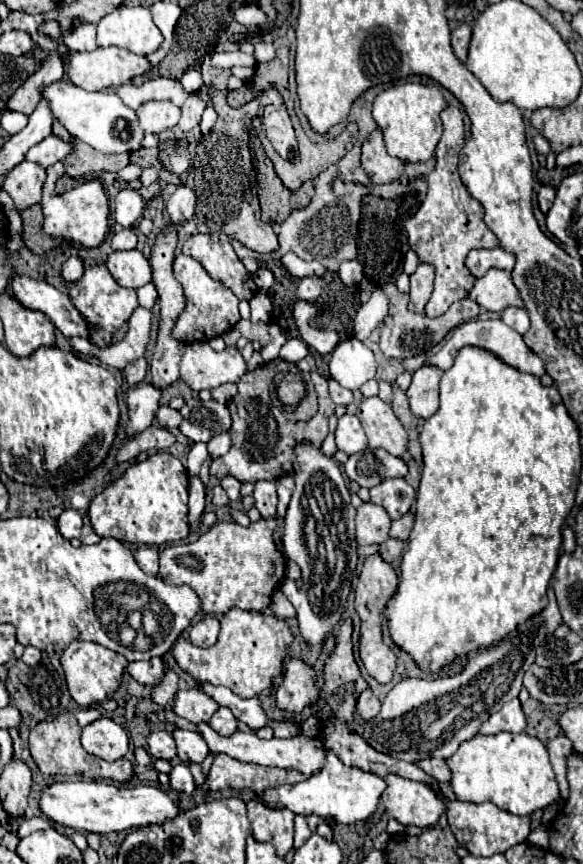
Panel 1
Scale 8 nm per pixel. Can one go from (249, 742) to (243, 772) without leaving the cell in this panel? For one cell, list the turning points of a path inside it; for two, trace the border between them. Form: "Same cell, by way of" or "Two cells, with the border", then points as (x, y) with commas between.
Two cells, with the border (215, 756), (220, 753), (226, 753), (226, 755), (242, 763), (257, 763), (286, 769), (297, 769), (297, 772), (308, 775)

